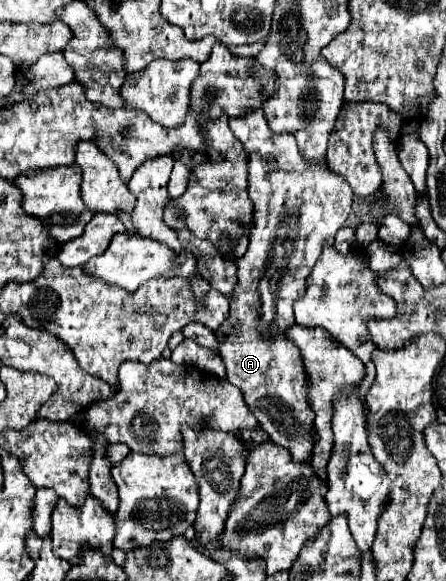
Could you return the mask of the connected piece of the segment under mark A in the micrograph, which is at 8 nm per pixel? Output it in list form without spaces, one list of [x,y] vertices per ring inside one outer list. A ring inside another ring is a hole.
[[[253,110],[251,114],[243,114],[243,118],[229,120],[231,132],[243,142],[245,150],[249,152],[249,198],[255,204],[255,226],[249,234],[249,248],[245,256],[237,262],[239,266],[239,286],[235,286],[235,298],[231,298],[231,312],[229,318],[219,326],[215,336],[221,344],[221,358],[227,368],[227,380],[235,384],[245,398],[247,408],[257,418],[259,426],[269,434],[271,442],[283,446],[291,452],[295,462],[309,462],[313,454],[313,420],[315,412],[307,400],[309,392],[309,378],[303,366],[303,358],[299,348],[287,340],[285,332],[289,326],[295,324],[293,318],[293,304],[305,294],[307,276],[311,274],[315,262],[321,256],[325,244],[333,244],[337,230],[345,224],[351,204],[353,204],[353,190],[345,182],[343,176],[329,170],[325,162],[313,162],[305,158],[291,134],[273,134],[263,112]],[[273,266],[273,300],[275,300],[275,318],[267,332],[259,330],[261,320],[261,294],[259,282],[265,276],[267,268]]]

